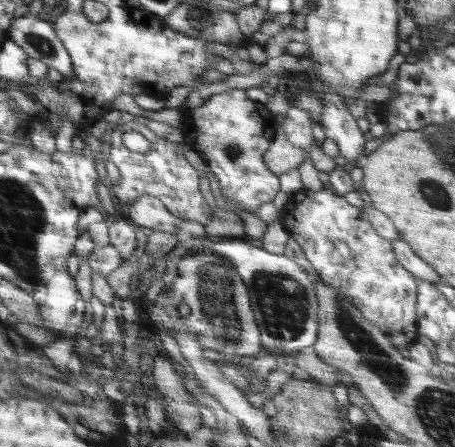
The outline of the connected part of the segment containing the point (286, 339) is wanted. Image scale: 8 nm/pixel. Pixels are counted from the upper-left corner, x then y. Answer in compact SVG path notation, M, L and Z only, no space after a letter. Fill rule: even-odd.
M243 238L207 239L192 248L190 253L217 252L231 261L233 267L238 271L243 283L247 286L250 295L250 304L260 331L260 341L263 353L294 355L296 352L311 347L317 341L318 325L317 313L319 309L313 276L307 274L294 260L287 258L285 254L273 254L263 248L253 246Z

